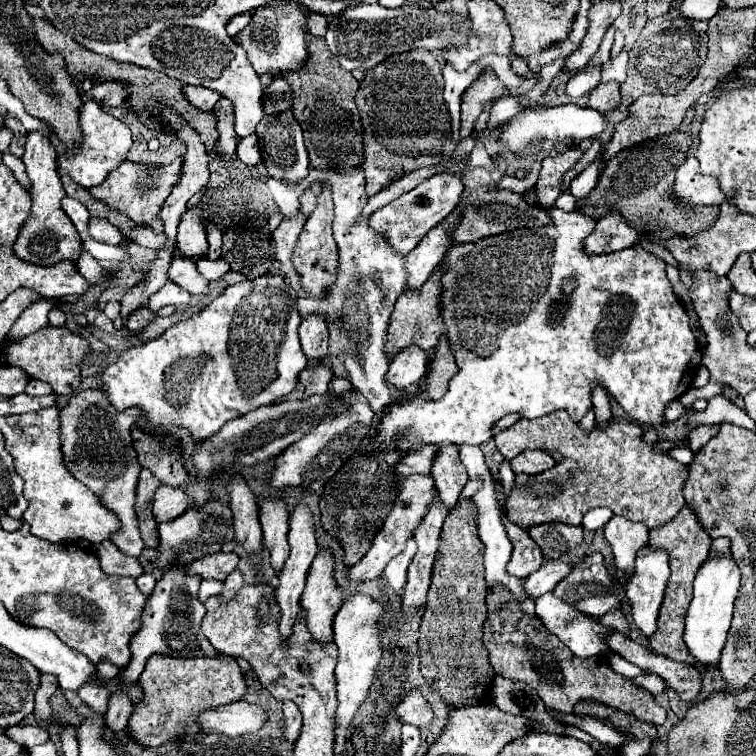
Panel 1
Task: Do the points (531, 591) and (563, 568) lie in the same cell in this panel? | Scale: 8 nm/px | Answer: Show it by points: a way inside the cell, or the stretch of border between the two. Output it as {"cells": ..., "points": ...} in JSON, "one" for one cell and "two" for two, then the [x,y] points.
{"cells":"one","points":[[547,580]]}

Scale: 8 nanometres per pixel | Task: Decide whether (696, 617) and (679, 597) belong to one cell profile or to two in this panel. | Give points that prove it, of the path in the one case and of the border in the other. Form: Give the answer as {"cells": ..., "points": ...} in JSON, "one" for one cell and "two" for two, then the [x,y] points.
{"cells":"two","points":[[707,557],[698,569],[693,582],[693,599],[686,613],[683,638],[684,643],[688,646],[688,651],[703,666],[710,669]]}

